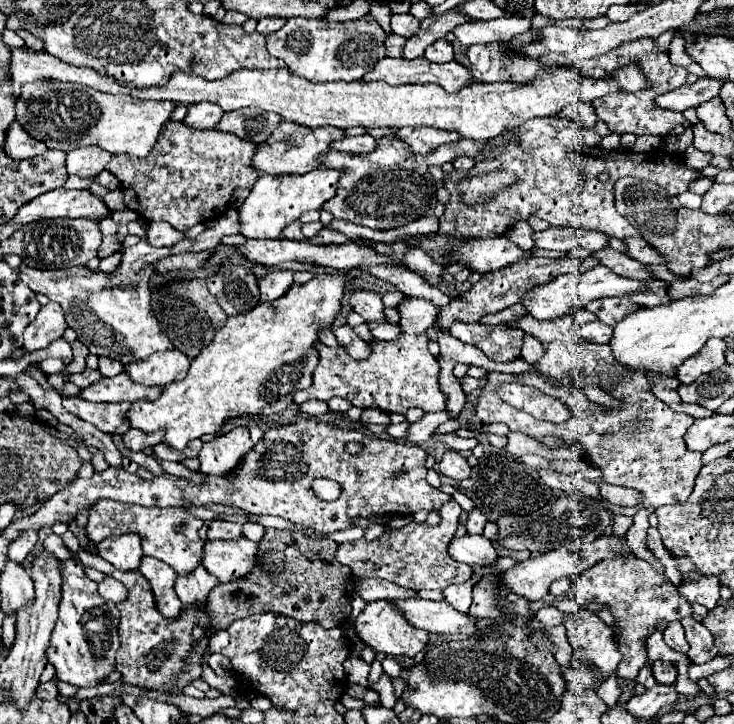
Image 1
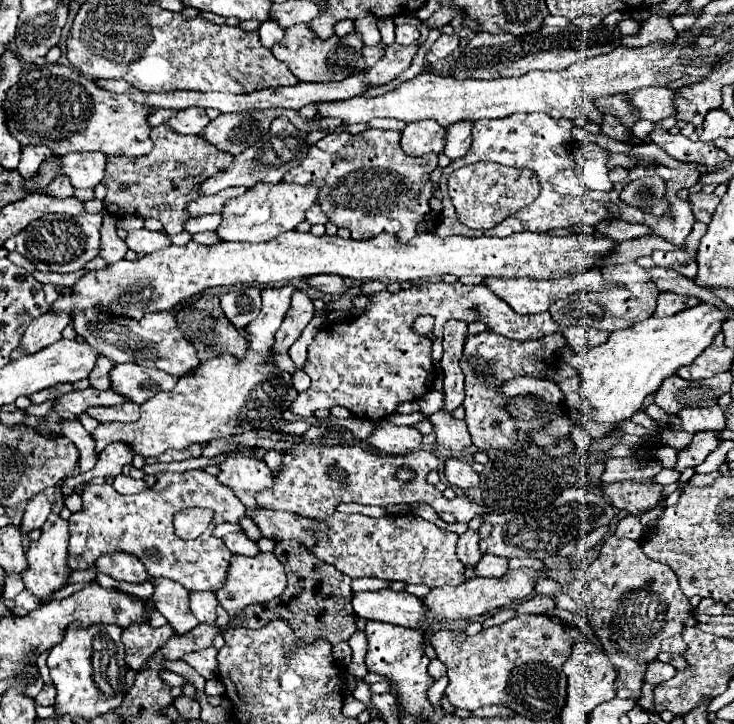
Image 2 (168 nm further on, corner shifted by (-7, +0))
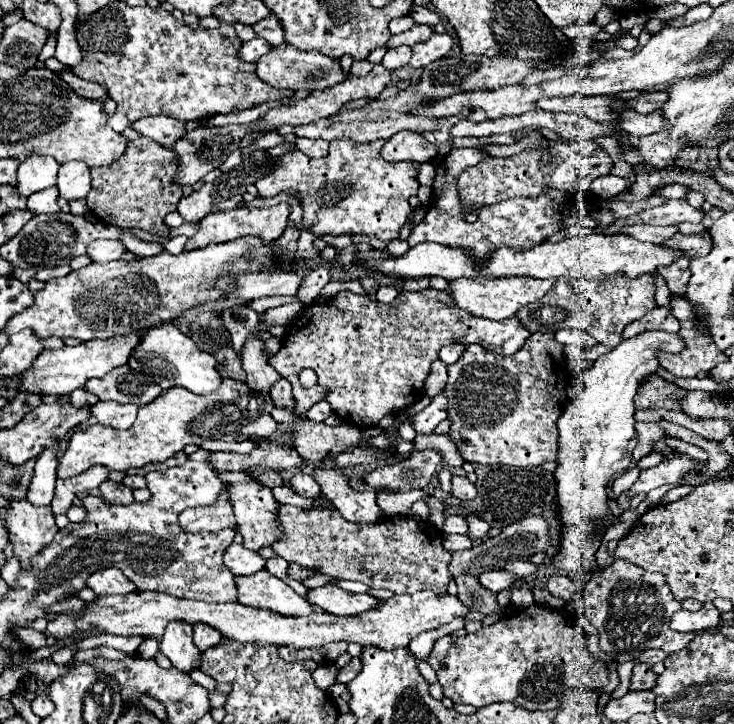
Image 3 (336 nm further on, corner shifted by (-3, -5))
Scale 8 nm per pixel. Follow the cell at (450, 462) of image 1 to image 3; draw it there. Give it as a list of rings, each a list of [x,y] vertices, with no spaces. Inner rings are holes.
[[[453,477],[451,483],[453,483],[451,493],[453,493],[455,499],[459,499],[459,501],[471,501],[471,499],[475,499],[477,489],[475,489],[475,485],[467,477]]]

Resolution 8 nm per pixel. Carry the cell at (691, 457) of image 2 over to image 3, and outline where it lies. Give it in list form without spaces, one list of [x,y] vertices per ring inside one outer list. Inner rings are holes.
[[[673,455],[671,459],[661,461],[657,467],[643,469],[639,473],[639,479],[631,485],[629,493],[637,495],[637,493],[649,493],[651,489],[661,485],[677,485],[679,479],[693,469],[695,461],[689,455]]]

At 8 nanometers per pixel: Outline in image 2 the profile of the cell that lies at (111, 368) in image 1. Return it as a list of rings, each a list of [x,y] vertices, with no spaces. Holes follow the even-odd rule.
[[[99,356],[93,372],[89,374],[91,386],[93,386],[93,388],[109,388],[109,372],[111,372],[113,366],[115,366],[115,364],[113,364],[109,358]]]

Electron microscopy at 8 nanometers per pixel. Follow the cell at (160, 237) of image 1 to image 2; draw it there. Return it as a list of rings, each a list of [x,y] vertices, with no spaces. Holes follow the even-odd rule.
[[[131,230],[129,236],[125,238],[129,250],[137,252],[139,256],[143,254],[151,254],[155,250],[163,250],[163,248],[169,248],[171,246],[171,240],[169,236],[161,230],[161,232],[151,232],[151,230]]]

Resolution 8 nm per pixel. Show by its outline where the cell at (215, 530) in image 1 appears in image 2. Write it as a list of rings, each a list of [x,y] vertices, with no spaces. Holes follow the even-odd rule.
[[[235,532],[235,534],[227,534],[225,538],[223,538],[223,542],[225,542],[225,546],[233,552],[233,554],[243,554],[243,556],[255,556],[257,552],[259,552],[259,548],[257,548],[257,542],[253,542],[253,540],[249,540],[245,534],[241,534],[241,532]]]

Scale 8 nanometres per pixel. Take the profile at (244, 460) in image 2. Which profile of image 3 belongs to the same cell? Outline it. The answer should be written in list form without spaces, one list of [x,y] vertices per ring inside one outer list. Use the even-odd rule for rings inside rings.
[[[247,481],[247,483],[233,483],[229,491],[231,491],[229,497],[235,509],[235,517],[237,517],[237,529],[243,535],[243,545],[247,549],[259,551],[261,547],[271,547],[275,541],[279,541],[279,537],[283,537],[283,529],[279,529],[279,519],[277,519],[279,503],[275,501],[269,487],[257,481]]]

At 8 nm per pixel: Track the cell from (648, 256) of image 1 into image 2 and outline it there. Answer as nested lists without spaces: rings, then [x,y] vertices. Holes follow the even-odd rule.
[[[673,250],[673,252],[653,252],[651,254],[653,262],[657,266],[665,266],[665,268],[671,268],[687,278],[693,278],[695,272],[697,272],[697,264],[695,260],[685,252],[685,250]]]

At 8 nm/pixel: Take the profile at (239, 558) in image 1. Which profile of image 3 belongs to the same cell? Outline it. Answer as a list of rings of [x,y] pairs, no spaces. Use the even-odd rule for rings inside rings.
[[[261,569],[261,573],[251,577],[235,577],[235,583],[239,589],[239,603],[243,605],[271,609],[291,617],[307,617],[313,613],[313,607],[305,597],[297,595],[285,581],[273,577],[267,569]]]

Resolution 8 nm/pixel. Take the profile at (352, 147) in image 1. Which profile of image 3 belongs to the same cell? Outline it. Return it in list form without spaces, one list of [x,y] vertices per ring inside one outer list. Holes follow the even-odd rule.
[[[297,139],[297,141],[295,141],[295,147],[297,147],[301,153],[309,155],[309,157],[321,157],[323,153],[327,153],[329,143],[323,141],[323,139],[317,139],[317,141],[313,141],[313,139]]]

